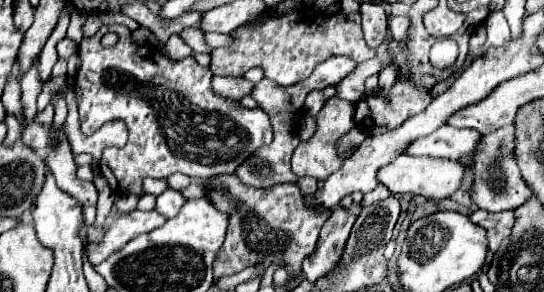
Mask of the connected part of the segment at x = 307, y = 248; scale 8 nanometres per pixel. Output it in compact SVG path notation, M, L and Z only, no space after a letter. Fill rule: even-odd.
M216 175L206 183L206 199L228 215L228 231L224 245L220 247L220 255L216 255L216 263L212 265L214 275L234 275L250 265L262 263L286 263L286 271L298 273L304 257L308 257L318 241L318 233L322 223L328 219L330 211L318 213L316 209L304 207L300 187L296 183L276 185L268 189L254 189L244 183L236 175Z

